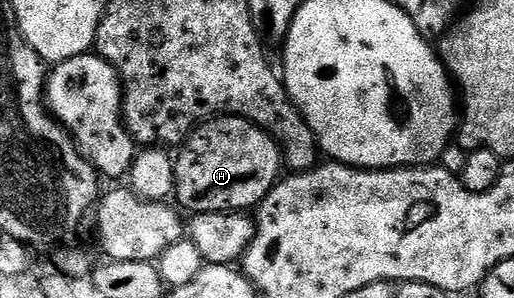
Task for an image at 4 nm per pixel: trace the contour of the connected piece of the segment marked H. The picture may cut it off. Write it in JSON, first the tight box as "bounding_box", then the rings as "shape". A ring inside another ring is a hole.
{"bounding_box":[174,117,283,213],"shape":[[[218,117],[199,126],[177,152],[174,164],[176,199],[190,213],[245,212],[250,209],[246,207],[254,209],[261,204],[279,182],[283,171],[282,148],[270,134],[246,119]]]}

